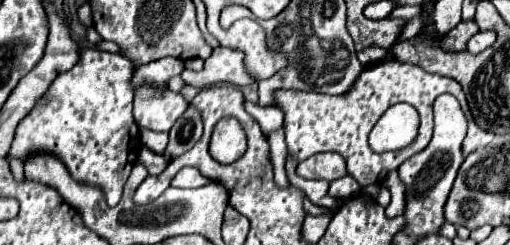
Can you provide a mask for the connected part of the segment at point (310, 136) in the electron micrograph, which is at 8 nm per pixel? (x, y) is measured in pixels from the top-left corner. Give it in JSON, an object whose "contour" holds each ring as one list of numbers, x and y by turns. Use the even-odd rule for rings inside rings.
{"contour":[[383,60,371,68,365,68,363,74,359,76,357,84,353,86,353,90,343,94,343,96,327,96,327,94,315,94,315,92,291,92,291,90,287,90,287,92,277,92,277,106,285,114,287,148,299,162,313,156,313,154,337,152,345,158,347,172,365,188,369,184,381,184,391,170,397,170,407,158,421,152,429,144,431,132,433,132,433,102,439,94,445,94,445,92,453,94,459,100,461,108,469,120,469,132,462,143,463,155,466,157,473,150,491,144,493,134,481,130,475,124,475,120,469,112,466,95,453,78,429,74,417,64,399,62,399,60],[397,102,407,102,419,112,419,116,423,118,421,120,421,132,409,148,401,148,397,152,377,154,369,148,367,136,369,136,371,128,375,126,375,122,379,120,379,116,391,104,397,104]]}

